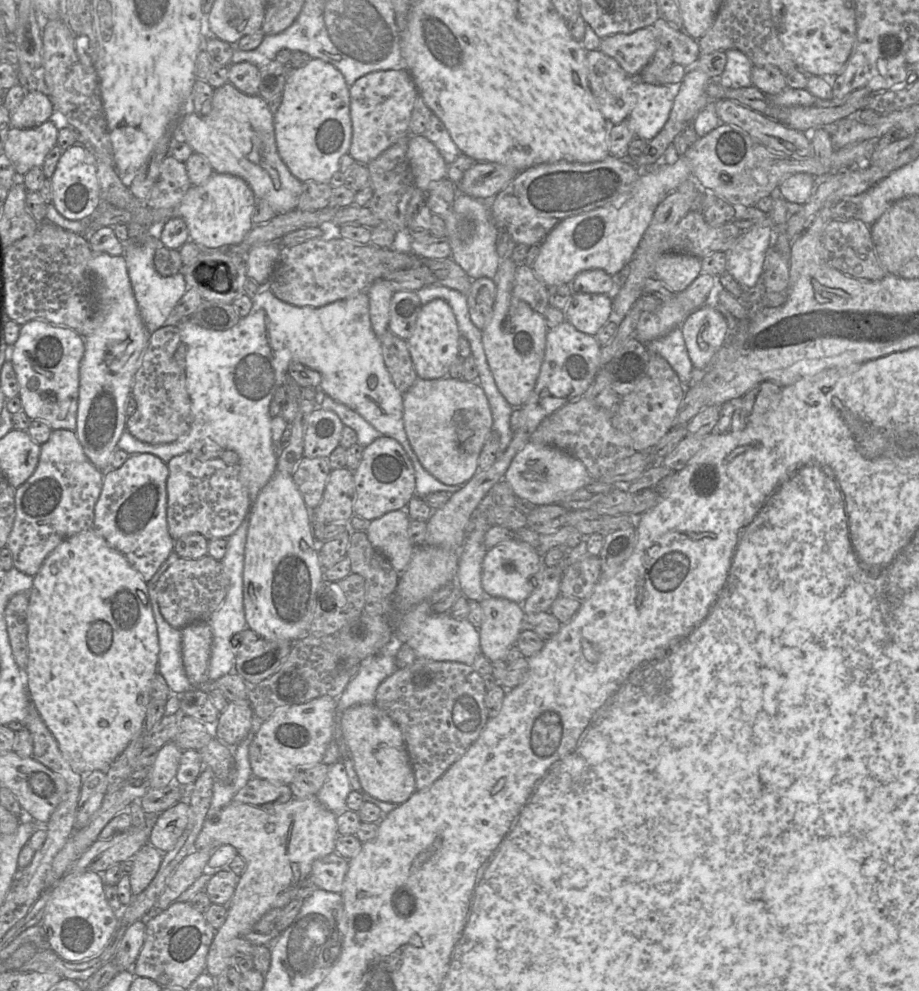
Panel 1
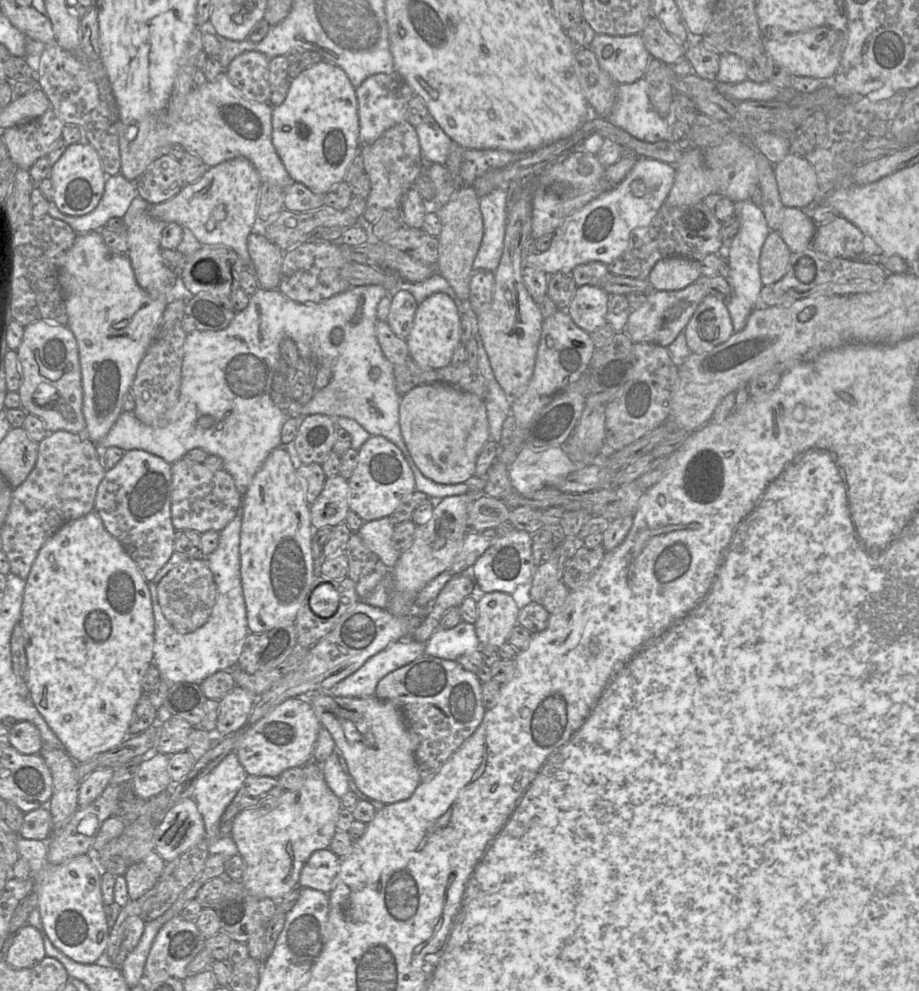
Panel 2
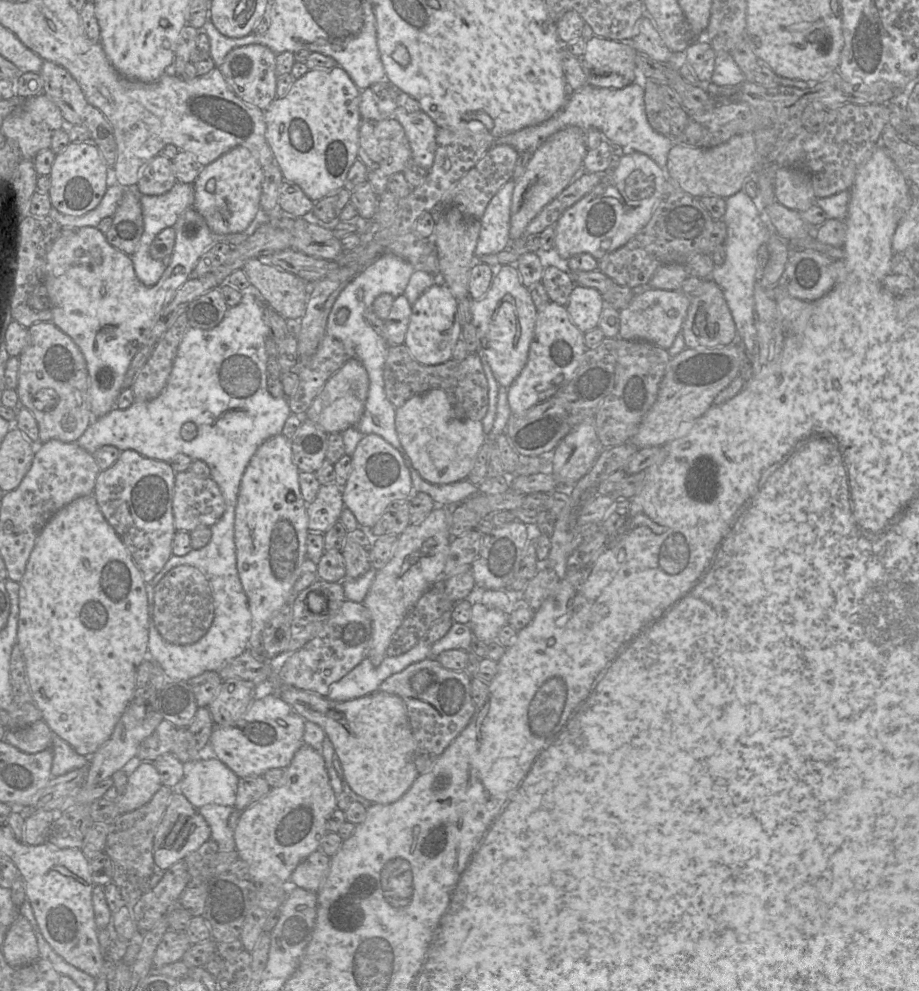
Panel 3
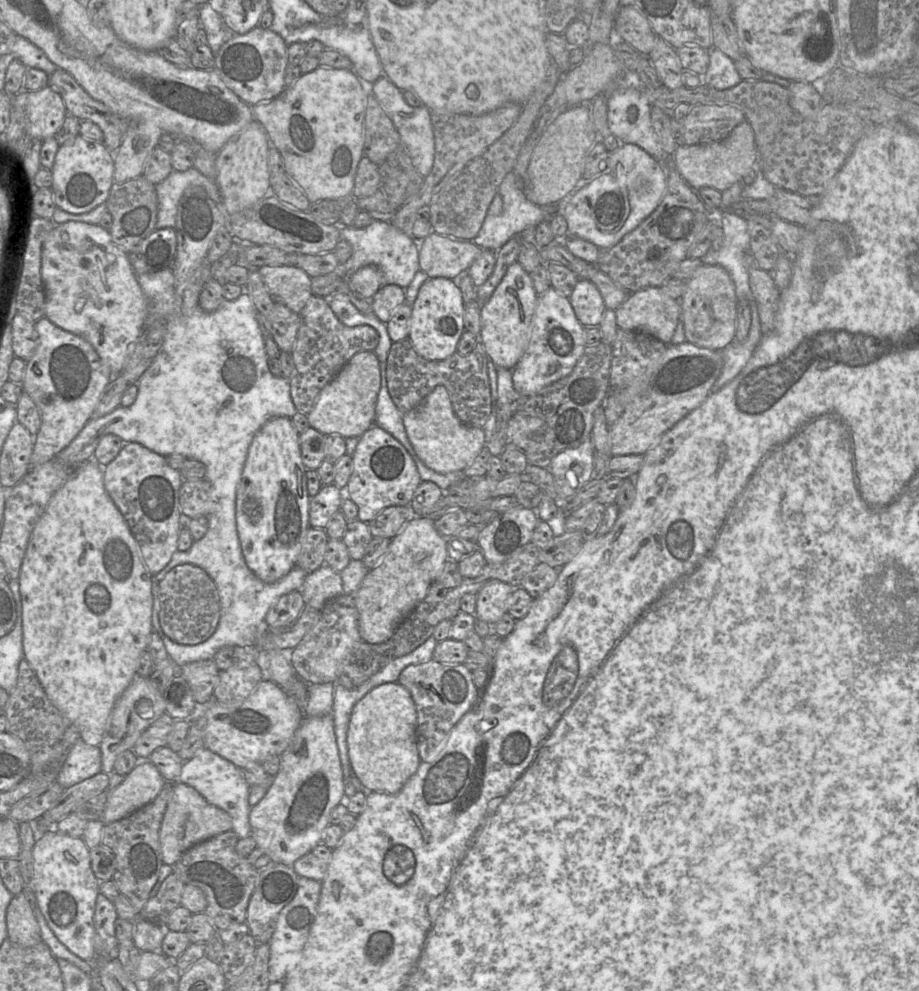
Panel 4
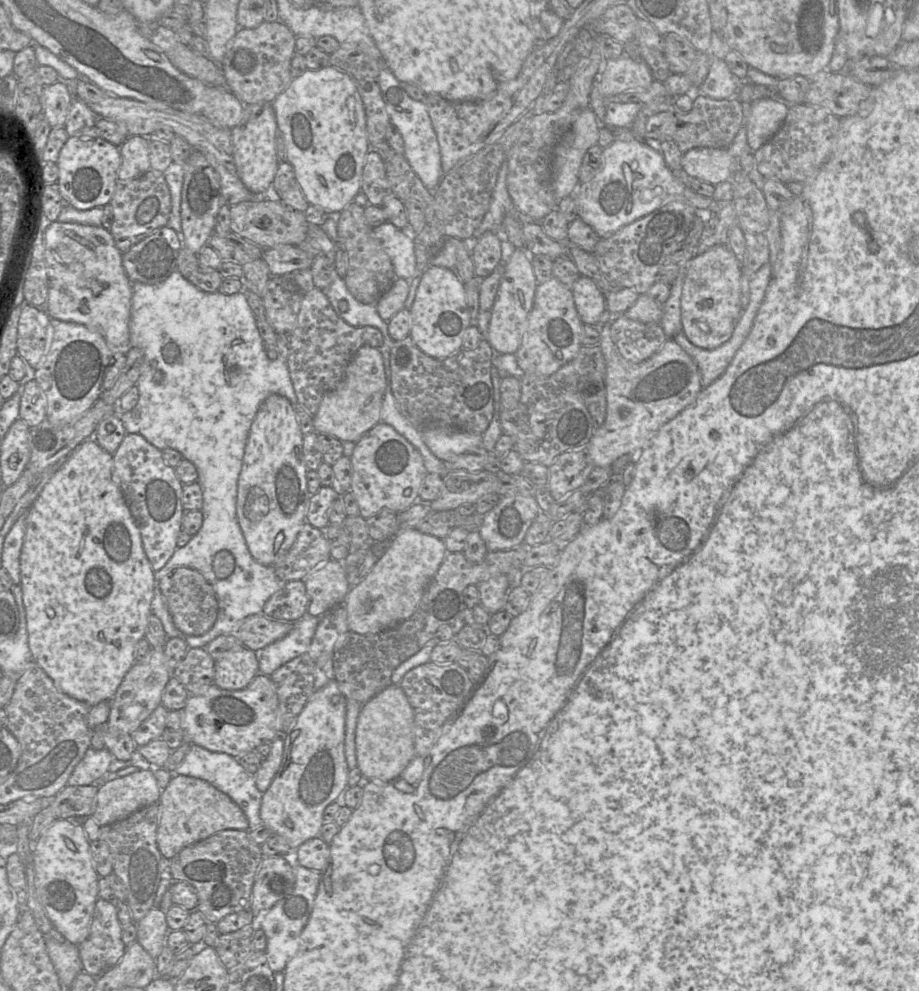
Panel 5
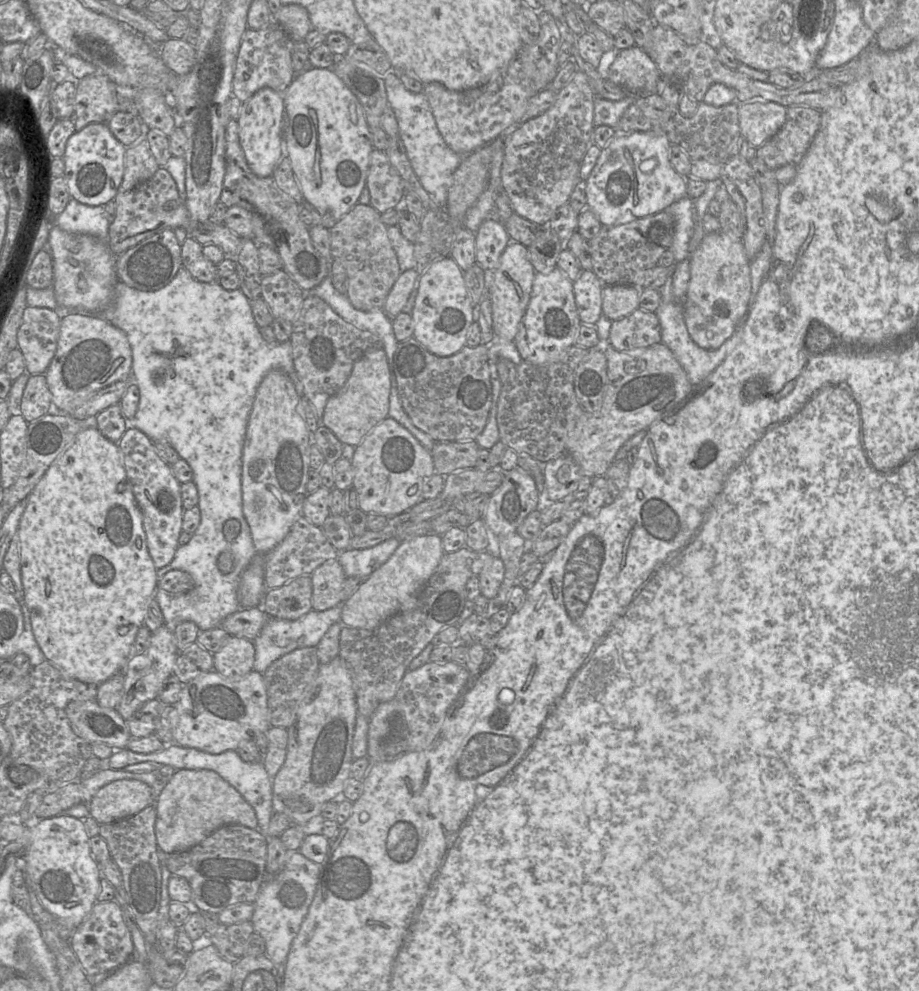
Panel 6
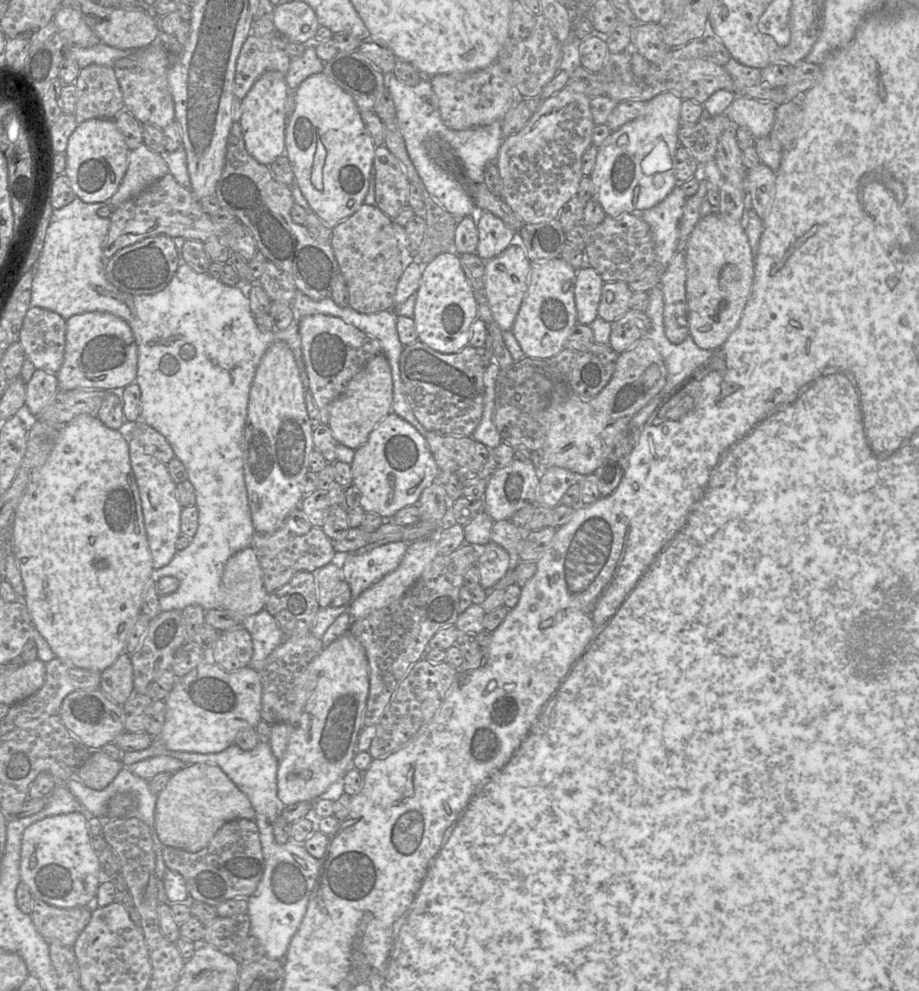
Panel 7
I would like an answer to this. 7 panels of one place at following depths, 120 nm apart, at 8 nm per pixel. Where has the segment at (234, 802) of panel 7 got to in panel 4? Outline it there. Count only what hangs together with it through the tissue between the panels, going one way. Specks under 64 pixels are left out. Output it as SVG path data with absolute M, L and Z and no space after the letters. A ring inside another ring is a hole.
M176 782L160 827L160 850L164 864L174 865L194 845L232 829L232 819L223 809L208 803L193 787Z

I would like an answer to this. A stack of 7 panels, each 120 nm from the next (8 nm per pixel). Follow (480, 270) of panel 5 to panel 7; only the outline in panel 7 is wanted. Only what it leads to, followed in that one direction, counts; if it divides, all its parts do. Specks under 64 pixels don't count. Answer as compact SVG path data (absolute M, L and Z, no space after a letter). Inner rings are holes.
M478 210L477 215L470 215L474 218L477 229L478 229L478 245L476 253L484 261L488 261L493 257L502 253L508 246L511 245L514 236L517 233L512 228L510 228L506 223L504 223L500 218L493 215L488 211Z

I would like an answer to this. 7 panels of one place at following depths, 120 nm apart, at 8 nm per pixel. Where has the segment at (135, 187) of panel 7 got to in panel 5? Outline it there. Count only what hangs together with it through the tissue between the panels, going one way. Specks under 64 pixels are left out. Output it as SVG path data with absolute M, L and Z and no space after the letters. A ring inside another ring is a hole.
M145 136L128 137L119 147L121 164L118 181L128 181L150 170L149 140Z

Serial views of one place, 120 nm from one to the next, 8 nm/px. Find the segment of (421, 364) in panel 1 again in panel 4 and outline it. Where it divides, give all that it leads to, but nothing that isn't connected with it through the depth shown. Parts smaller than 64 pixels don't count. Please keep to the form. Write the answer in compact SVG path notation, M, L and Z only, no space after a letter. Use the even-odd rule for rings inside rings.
M429 278L419 289L412 306L408 339L415 351L430 361L445 360L457 351L459 339L464 331L464 309L462 293L457 282L444 278Z

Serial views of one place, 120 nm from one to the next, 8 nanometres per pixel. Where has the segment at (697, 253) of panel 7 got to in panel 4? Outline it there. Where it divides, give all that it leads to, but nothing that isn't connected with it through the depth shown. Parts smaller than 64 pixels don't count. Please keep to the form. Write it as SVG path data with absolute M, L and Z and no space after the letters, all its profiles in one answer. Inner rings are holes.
M701 265L686 282L686 290L680 299L686 341L699 347L721 351L735 339L737 304L735 285L729 273L718 265Z

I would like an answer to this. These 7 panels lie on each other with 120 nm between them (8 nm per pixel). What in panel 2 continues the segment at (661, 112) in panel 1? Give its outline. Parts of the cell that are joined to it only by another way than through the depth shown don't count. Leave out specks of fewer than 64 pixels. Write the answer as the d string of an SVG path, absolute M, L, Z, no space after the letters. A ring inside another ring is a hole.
M640 78L630 84L618 84L614 106L604 119L643 142L656 143L661 140L671 141L673 117L663 118L654 110L649 99L648 84L645 78Z

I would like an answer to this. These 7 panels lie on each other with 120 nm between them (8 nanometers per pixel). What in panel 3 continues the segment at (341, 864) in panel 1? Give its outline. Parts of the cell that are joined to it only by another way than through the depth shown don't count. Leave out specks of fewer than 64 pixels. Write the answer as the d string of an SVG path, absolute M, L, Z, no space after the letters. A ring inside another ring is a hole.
M316 850L302 860L291 874L296 886L316 892L322 885L330 866L330 859L321 850Z

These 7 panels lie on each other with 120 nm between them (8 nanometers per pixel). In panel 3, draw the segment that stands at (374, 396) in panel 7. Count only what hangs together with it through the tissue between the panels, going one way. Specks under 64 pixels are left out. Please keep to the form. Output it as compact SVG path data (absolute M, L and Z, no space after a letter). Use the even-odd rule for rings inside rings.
M351 358L334 373L306 411L304 419L318 424L325 432L343 433L354 427L363 415L369 391L369 376L363 364L357 358Z

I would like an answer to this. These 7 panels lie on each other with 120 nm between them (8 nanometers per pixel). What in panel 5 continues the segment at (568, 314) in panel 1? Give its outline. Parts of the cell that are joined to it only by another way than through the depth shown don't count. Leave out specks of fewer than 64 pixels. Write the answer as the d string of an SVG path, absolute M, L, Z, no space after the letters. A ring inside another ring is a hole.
M580 275L572 285L571 291L581 322L587 326L598 325L600 317L606 309L606 302L604 294L595 282Z

